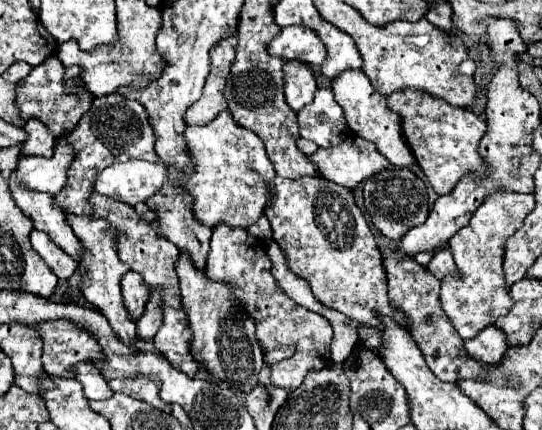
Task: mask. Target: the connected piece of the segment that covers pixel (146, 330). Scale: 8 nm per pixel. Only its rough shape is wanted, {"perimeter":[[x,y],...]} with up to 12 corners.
{"perimeter":[[151,290],[151,300],[137,332],[151,340],[163,324],[163,290]]}

